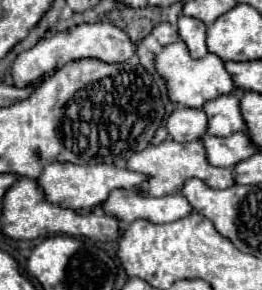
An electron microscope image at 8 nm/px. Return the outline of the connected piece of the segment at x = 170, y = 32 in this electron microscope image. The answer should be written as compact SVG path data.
M167 22L157 24L157 26L153 28L153 32L151 32L151 34L157 38L157 42L159 42L161 46L167 46L167 44L173 44L173 42L177 42L177 40L179 40L177 28L175 28L175 26L171 26L171 24L167 24Z

